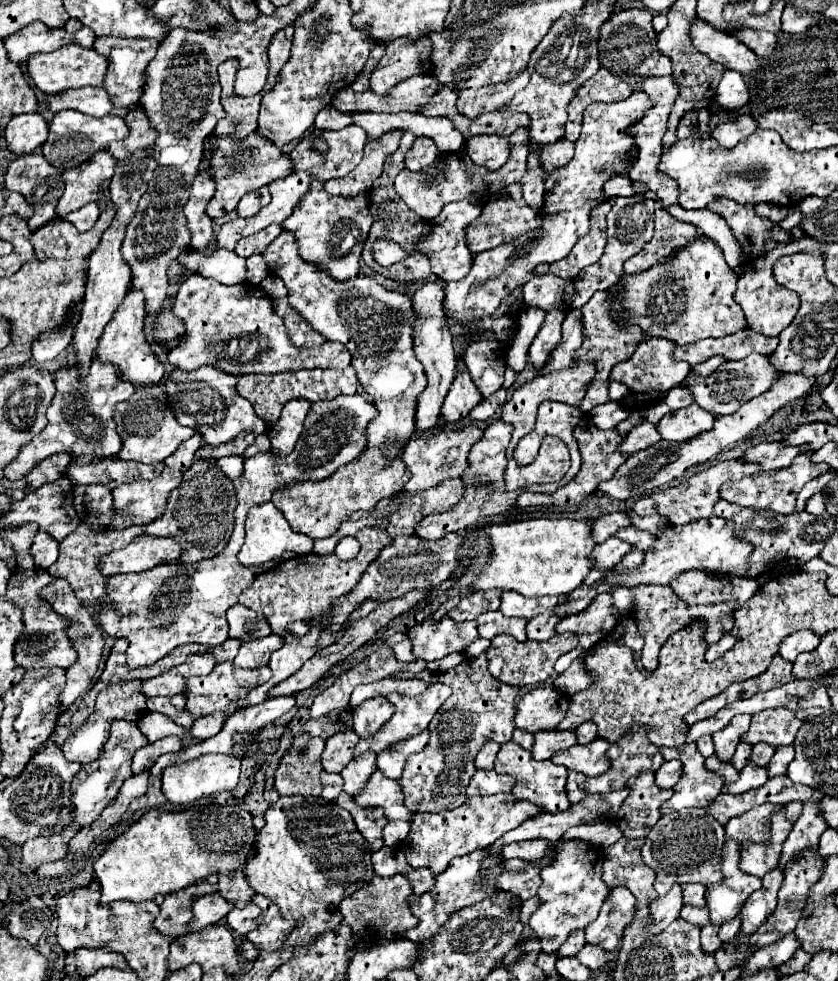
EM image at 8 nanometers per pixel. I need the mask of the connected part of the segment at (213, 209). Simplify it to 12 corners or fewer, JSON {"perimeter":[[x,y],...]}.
{"perimeter":[[259,130],[209,136],[211,218],[293,174],[293,160]]}

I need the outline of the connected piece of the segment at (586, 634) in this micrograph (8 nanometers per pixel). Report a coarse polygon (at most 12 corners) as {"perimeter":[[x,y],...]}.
{"perimeter":[[607,592],[585,610],[561,618],[557,634],[577,634],[579,646],[555,662],[565,672],[619,620]]}

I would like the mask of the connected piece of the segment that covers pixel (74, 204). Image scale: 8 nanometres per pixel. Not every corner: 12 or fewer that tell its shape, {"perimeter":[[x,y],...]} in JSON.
{"perimeter":[[97,152],[63,172],[55,216],[65,218],[97,200],[117,160]]}

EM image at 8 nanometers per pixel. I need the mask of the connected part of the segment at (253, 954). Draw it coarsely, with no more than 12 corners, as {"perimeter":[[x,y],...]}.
{"perimeter":[[246,938],[239,946],[239,953],[245,961],[252,962],[257,950]]}

